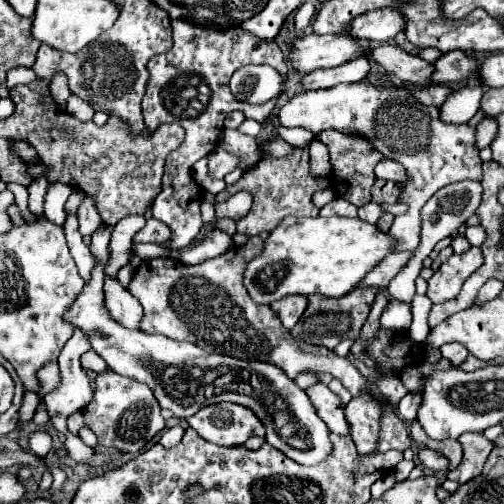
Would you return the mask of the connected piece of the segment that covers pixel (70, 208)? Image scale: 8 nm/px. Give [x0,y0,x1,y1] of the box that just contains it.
[65,190,85,215]

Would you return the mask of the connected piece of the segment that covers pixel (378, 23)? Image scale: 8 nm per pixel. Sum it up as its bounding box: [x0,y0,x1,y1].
[345,9,403,41]

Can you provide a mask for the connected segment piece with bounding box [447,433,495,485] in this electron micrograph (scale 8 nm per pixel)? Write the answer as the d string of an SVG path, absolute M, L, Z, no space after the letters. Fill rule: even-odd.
M463 433L459 437L459 441L463 447L463 461L459 467L447 471L447 479L463 485L481 473L487 457L495 445L491 441L487 441L481 433Z

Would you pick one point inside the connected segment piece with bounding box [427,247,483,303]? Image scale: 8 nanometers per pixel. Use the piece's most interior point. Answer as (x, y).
(446, 283)

